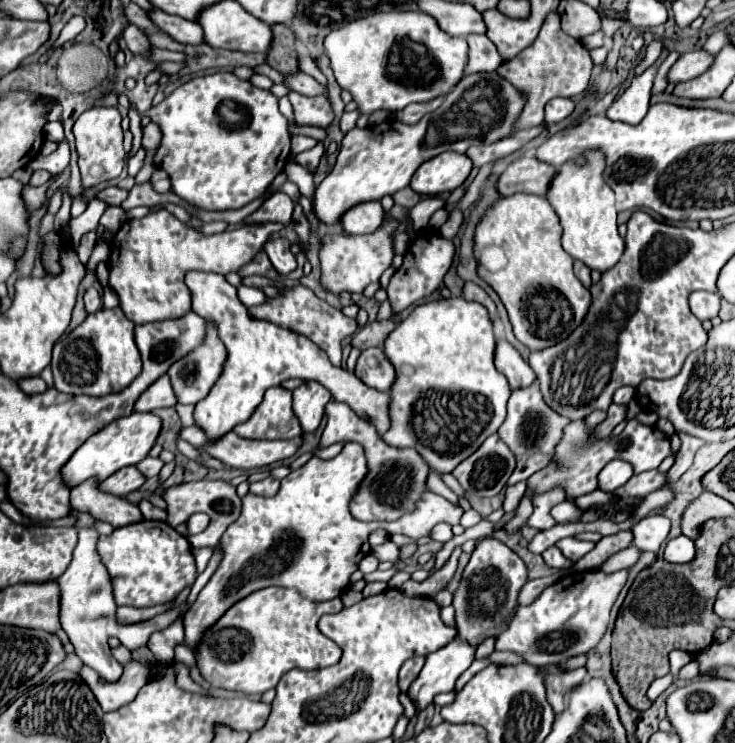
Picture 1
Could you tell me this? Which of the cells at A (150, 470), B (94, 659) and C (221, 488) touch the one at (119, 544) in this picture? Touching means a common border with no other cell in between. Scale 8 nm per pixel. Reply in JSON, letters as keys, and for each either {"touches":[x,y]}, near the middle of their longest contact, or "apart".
{"A":"apart","B":{"touches":[105,570]},"C":{"touches":[169,524]}}

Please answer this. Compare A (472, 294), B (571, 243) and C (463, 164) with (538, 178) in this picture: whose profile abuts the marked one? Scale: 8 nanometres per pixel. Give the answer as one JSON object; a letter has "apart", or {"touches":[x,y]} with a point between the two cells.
{"A":"apart","B":{"touches":[549,181]},"C":"apart"}

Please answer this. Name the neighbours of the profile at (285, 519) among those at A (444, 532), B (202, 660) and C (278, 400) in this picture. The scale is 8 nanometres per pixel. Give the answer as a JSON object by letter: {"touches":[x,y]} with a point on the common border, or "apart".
{"A":{"touches":[439,522]},"B":{"touches":[262,588]},"C":"apart"}

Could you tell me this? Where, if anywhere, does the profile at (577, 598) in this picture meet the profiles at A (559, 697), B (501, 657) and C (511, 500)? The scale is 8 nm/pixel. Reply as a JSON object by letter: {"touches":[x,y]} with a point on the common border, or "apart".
{"A":{"touches":[551,664]},"B":{"touches":[511,652]},"C":"apart"}

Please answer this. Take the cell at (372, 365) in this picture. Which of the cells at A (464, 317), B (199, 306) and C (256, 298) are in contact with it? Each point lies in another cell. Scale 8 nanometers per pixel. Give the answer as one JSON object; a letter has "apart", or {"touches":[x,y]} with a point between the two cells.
{"A":{"touches":[390,365]},"B":{"touches":[368,384]},"C":"apart"}

